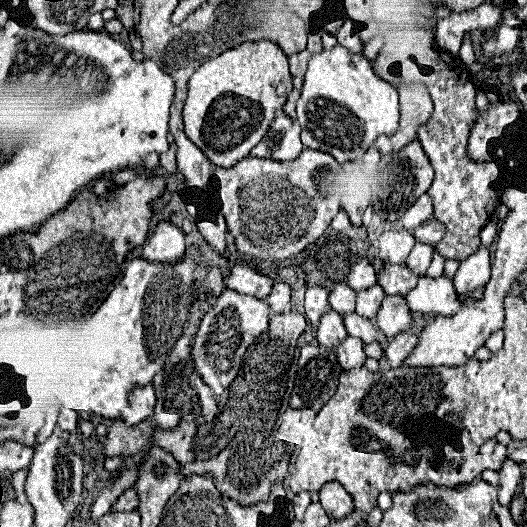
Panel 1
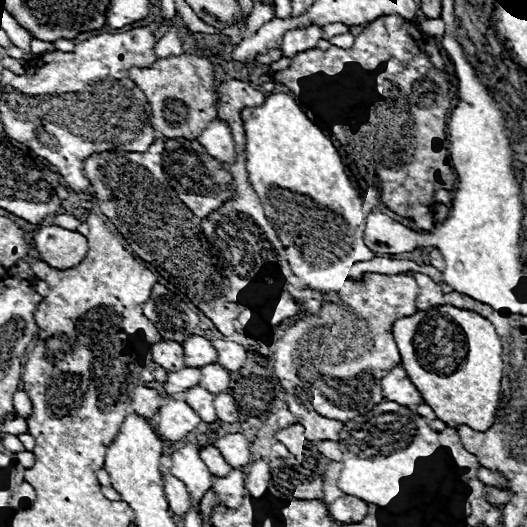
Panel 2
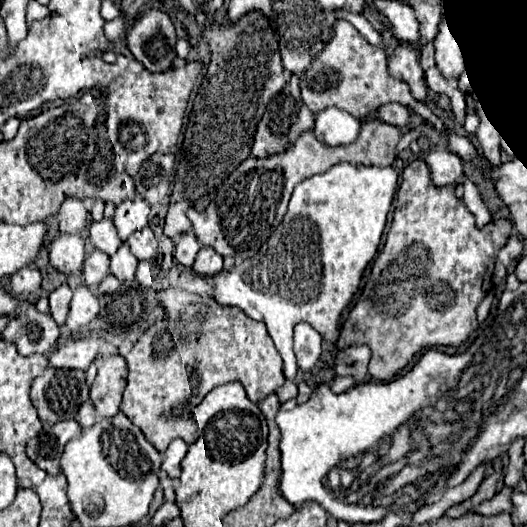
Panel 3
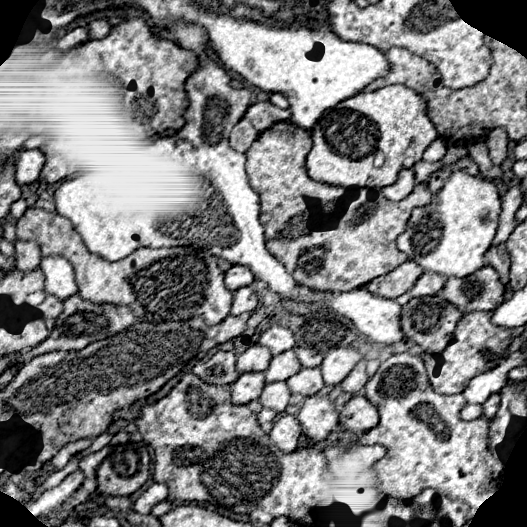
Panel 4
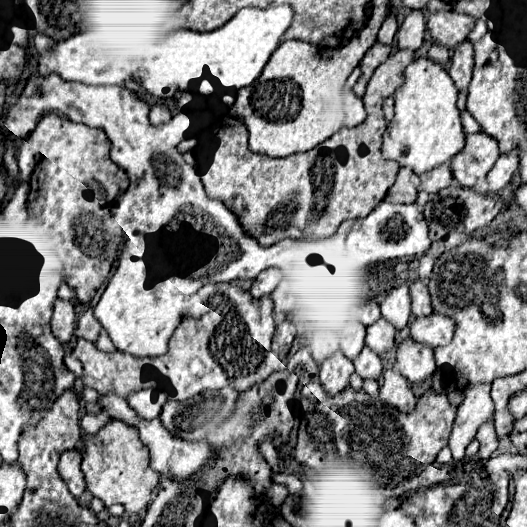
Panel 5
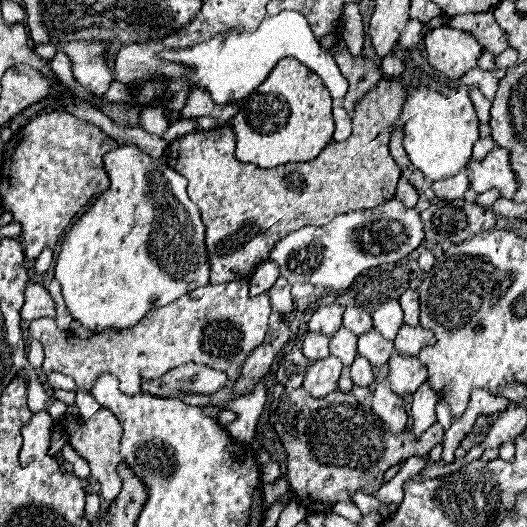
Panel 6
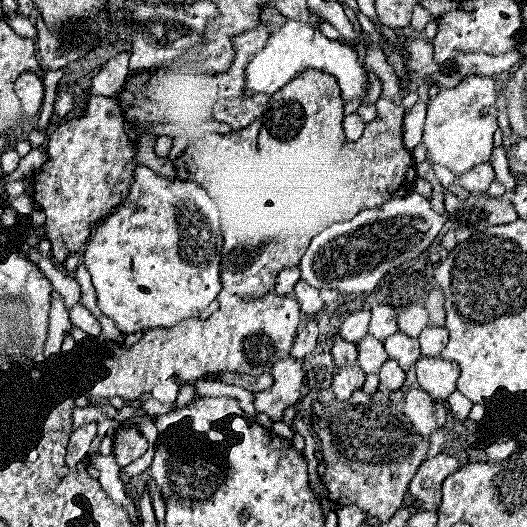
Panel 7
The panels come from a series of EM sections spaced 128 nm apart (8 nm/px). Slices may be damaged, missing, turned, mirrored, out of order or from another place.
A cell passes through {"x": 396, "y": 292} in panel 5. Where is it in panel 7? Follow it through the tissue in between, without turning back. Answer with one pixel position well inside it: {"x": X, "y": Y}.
{"x": 411, "y": 321}

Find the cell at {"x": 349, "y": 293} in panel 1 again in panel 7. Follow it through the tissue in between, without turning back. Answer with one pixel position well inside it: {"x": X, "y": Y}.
{"x": 372, "y": 355}

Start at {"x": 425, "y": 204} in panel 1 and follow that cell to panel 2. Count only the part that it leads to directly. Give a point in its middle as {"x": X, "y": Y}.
{"x": 256, "y": 477}

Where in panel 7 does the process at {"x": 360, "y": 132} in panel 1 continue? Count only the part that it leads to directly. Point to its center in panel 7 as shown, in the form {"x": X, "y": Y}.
{"x": 460, "y": 128}

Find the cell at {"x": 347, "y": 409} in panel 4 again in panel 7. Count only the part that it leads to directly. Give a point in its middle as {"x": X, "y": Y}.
{"x": 433, "y": 340}

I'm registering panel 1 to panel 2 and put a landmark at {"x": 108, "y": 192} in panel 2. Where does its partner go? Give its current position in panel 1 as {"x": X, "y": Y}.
{"x": 270, "y": 492}

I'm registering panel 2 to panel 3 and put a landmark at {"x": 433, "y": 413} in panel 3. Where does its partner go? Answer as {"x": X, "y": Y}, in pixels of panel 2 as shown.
{"x": 515, "y": 157}

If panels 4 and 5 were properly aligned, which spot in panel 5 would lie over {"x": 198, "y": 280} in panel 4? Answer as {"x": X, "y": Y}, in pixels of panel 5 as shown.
{"x": 234, "y": 305}

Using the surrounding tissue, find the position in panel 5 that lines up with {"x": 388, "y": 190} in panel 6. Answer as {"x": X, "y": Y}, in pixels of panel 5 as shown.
{"x": 386, "y": 186}

